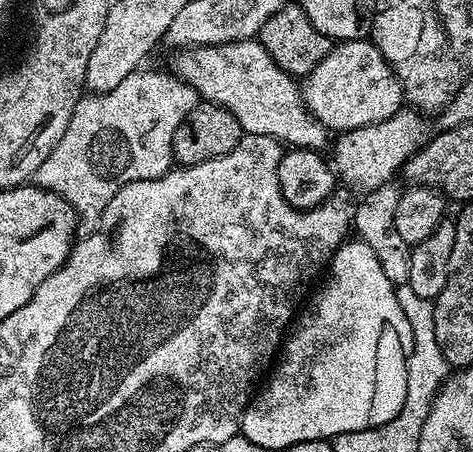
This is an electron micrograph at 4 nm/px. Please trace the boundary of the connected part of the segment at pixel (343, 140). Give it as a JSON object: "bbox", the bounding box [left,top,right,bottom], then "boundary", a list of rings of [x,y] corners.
{"bbox":[333,110,427,194],"boundary":[[[400,110],[394,112],[389,119],[382,120],[380,124],[367,124],[364,128],[338,133],[333,140],[333,167],[336,177],[342,183],[344,180],[349,187],[356,188],[359,194],[366,194],[377,190],[382,184],[392,183],[395,171],[399,172],[425,143],[427,128],[419,120],[422,120],[420,113]]]}

